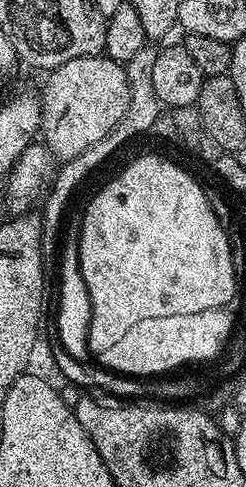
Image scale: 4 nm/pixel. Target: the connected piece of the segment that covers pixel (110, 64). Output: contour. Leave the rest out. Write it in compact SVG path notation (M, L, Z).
M105 54L72 58L49 73L40 91L42 101L41 139L55 161L65 162L84 154L122 121L128 110L128 78L123 65Z

